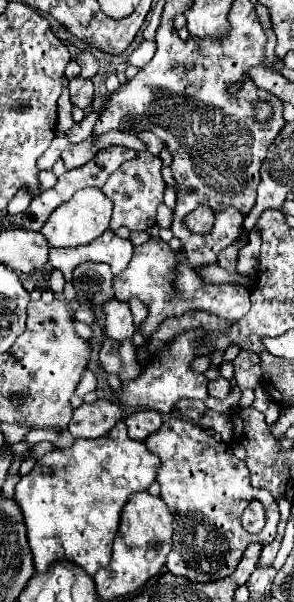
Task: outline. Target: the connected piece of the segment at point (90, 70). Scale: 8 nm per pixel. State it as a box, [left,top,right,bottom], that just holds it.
[76,55,98,79]

